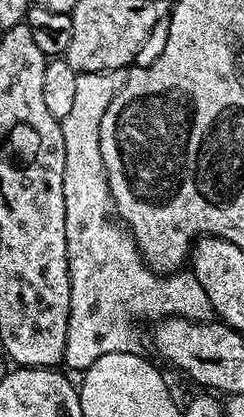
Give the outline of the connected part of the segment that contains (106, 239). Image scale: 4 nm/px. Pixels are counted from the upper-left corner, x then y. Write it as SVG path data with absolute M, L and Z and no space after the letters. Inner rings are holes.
M119 67L113 71L99 71L98 73L79 72L76 76L76 85L78 90L74 96L74 102L70 113L66 113L66 117L60 120L60 128L62 129L62 141L66 145L66 169L62 177L62 197L66 197L66 253L68 254L68 276L70 277L70 321L66 329L66 349L64 350L63 366L69 372L77 371L83 373L88 370L90 365L94 365L94 361L98 361L98 357L106 357L106 353L126 353L127 351L136 353L140 348L140 331L136 326L144 323L147 319L151 321L159 321L161 319L192 319L195 323L206 323L213 318L214 312L210 305L210 297L206 297L206 289L202 289L202 285L198 285L198 277L194 277L191 270L181 269L168 274L153 271L151 267L145 263L144 258L140 256L139 249L136 248L136 242L132 240L132 236L115 218L112 209L112 199L110 197L110 189L108 188L108 174L106 173L106 165L102 165L102 141L100 140L100 126L102 125L102 117L106 113L106 109L110 109L110 101L114 101L114 97L122 90L124 84L128 82L128 71Z

